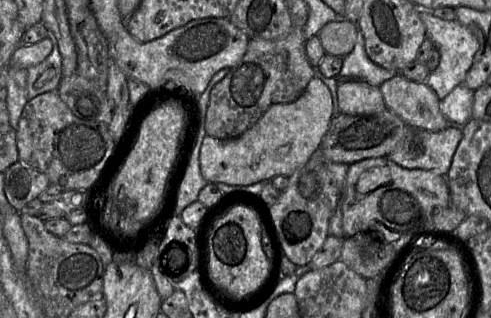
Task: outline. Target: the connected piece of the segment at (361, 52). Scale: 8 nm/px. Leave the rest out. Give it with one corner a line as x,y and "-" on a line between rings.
358,29
355,46
347,56
343,57
342,67
337,77
358,79
379,87
399,72
383,68
370,60
365,51
363,33

